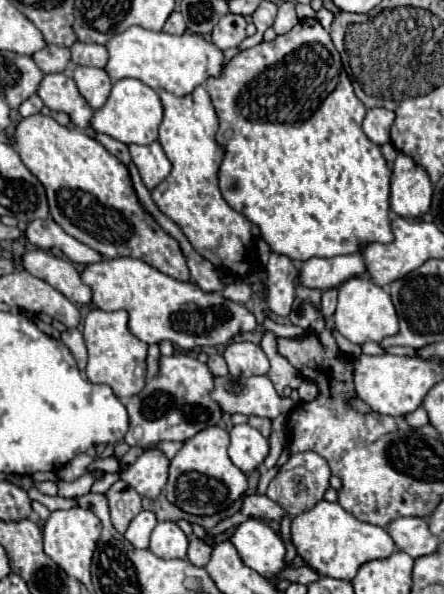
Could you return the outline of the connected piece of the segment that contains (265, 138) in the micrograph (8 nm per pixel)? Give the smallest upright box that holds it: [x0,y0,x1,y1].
[205,19,391,261]

